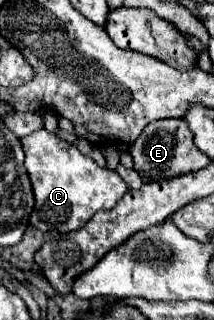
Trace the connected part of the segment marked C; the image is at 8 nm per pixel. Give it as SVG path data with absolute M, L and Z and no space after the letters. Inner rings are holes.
M37 130L25 138L25 168L35 190L35 210L29 224L41 232L73 232L89 222L99 210L111 210L129 190L121 176L109 168L97 166L91 158L83 156L75 146L59 140L55 134Z

